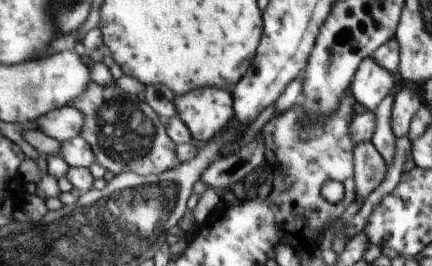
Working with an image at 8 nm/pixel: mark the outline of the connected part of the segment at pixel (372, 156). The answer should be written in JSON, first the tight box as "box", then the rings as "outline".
{"box":[353,140,386,202],"outline":[[[370,140],[355,144],[353,154],[353,176],[356,178],[357,200],[363,202],[367,195],[383,180],[386,164]]]}

